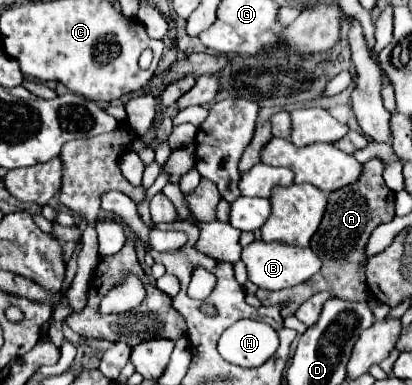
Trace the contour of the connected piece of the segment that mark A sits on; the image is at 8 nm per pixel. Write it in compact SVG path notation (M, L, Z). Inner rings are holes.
M371 159L369 163L363 165L363 175L357 183L329 193L329 207L325 211L325 217L321 221L321 227L317 235L311 239L313 251L321 255L323 267L321 271L309 279L309 283L303 283L295 291L303 291L297 295L283 295L283 293L273 293L273 291L263 291L259 289L255 295L263 305L279 305L281 303L281 315L293 315L297 307L309 299L309 295L315 295L319 291L329 291L331 295L341 295L341 299L357 299L365 301L369 299L367 293L367 279L365 279L365 245L369 241L371 231L387 223L395 217L395 193L385 185L383 181L383 161L381 159ZM375 205L375 213L373 213Z

